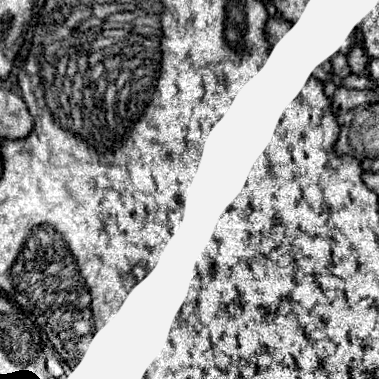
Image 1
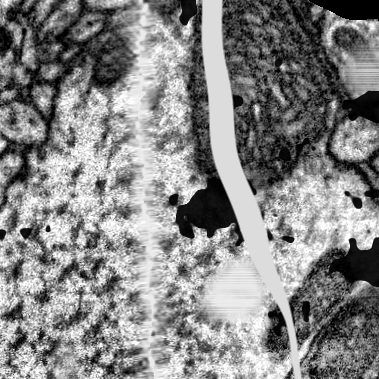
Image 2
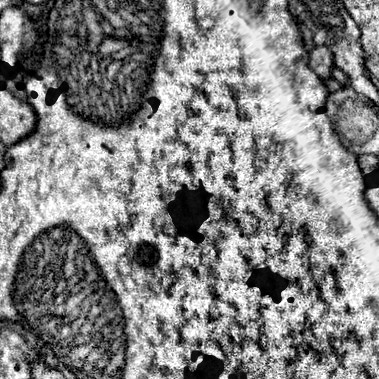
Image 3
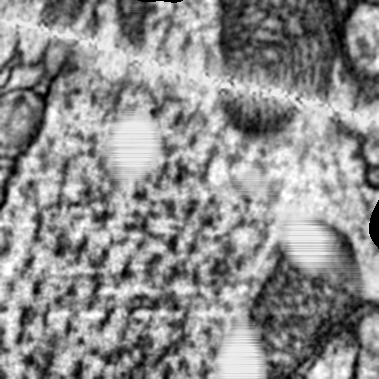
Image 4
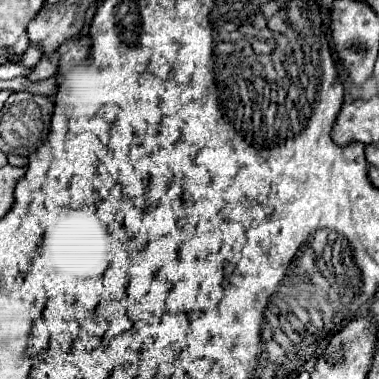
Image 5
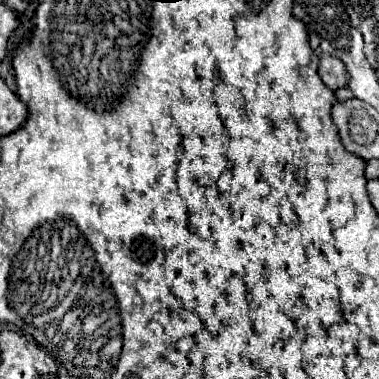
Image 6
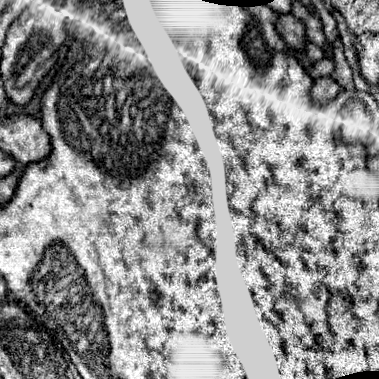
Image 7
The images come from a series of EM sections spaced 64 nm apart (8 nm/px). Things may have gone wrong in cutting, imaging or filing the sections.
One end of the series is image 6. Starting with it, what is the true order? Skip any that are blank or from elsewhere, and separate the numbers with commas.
6, 3, 4, 5, 1, 7, 2

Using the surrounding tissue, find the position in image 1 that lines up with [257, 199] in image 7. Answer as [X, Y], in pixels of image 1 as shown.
[258, 209]

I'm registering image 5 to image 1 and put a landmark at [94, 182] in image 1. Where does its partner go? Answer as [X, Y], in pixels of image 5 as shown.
[270, 191]

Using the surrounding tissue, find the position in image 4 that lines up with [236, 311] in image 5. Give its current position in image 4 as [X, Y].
[229, 310]

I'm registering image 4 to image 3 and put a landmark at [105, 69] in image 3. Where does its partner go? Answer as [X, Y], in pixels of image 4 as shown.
[283, 66]

